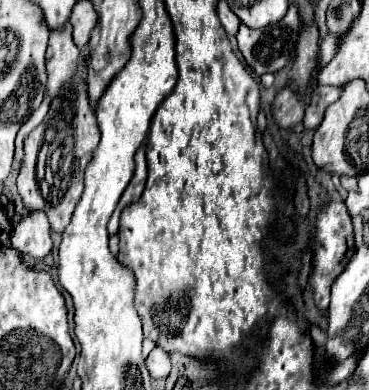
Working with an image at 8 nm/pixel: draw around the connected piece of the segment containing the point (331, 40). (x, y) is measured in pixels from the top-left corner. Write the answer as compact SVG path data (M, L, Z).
M328 32L328 36L322 40L322 44L320 44L320 66L324 66L324 64L328 64L332 58L334 58L334 54L336 54L336 46L338 46L338 36L334 36L332 32Z

